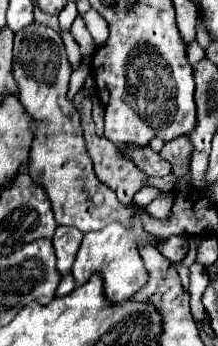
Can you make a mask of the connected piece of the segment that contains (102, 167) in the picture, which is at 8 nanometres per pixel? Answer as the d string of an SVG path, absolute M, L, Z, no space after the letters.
M90 97L84 99L82 109L80 109L80 115L82 115L82 129L84 129L86 149L88 149L90 157L92 157L92 161L94 161L94 171L96 171L98 179L100 179L102 183L106 183L106 185L118 195L118 201L120 201L120 203L124 203L124 205L130 203L132 197L134 197L142 187L146 187L146 185L158 187L158 189L162 189L164 193L168 193L170 189L174 189L176 177L174 177L172 173L166 175L166 177L148 177L148 175L146 175L144 171L140 171L132 161L120 157L120 151L118 151L118 147L116 147L112 141L108 141L106 137L98 137L98 135L96 135L96 131L94 131L94 121L92 121L92 117L90 117Z

